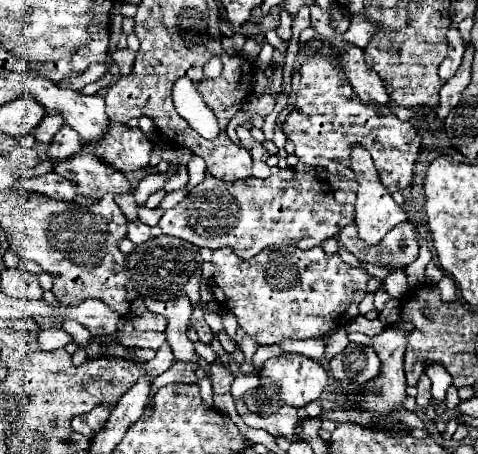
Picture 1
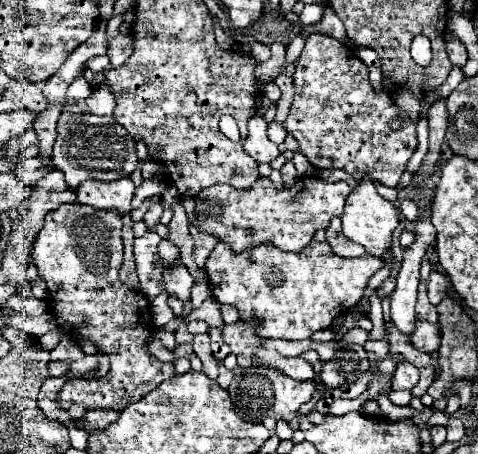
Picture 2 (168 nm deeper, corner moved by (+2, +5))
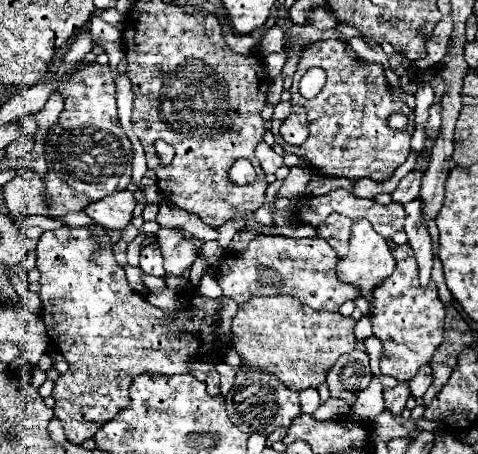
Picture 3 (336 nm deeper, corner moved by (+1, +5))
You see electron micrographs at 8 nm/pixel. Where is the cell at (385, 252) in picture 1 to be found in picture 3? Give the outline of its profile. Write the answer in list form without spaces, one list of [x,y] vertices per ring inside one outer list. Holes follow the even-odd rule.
[[[331,213],[319,227],[317,227],[317,235],[321,239],[325,239],[339,257],[347,255],[349,249],[349,233],[351,233],[351,219],[343,217],[339,213]]]

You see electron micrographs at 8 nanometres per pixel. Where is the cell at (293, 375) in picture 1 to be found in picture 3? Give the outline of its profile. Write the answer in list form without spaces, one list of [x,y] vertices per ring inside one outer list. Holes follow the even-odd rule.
[[[237,373],[237,381],[225,395],[225,403],[233,425],[247,435],[271,435],[277,427],[289,427],[291,421],[301,413],[299,393],[283,387],[279,379],[265,373]]]

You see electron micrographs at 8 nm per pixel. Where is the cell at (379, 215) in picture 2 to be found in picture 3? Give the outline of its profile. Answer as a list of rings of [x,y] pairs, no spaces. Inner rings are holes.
[[[353,221],[353,229],[351,229],[351,239],[349,239],[349,253],[345,257],[339,259],[335,271],[339,281],[355,285],[359,289],[359,295],[367,299],[369,307],[373,307],[373,291],[377,285],[381,285],[395,269],[395,259],[391,255],[391,249],[385,241],[383,235],[375,233],[375,229],[371,229],[369,221]]]

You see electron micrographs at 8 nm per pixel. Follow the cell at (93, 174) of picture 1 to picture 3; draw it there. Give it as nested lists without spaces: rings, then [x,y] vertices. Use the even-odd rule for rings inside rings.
[[[119,191],[119,193],[113,193],[113,195],[97,201],[97,203],[91,203],[85,209],[85,213],[95,223],[99,223],[103,227],[123,231],[133,219],[135,205],[137,205],[137,201],[131,191]]]

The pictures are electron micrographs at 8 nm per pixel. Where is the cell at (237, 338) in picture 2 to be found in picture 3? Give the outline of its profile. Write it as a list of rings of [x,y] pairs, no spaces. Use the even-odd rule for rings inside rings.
[[[253,295],[247,303],[239,305],[237,315],[233,317],[233,347],[237,349],[241,359],[247,361],[247,365],[251,365],[253,369],[273,373],[285,387],[293,391],[303,391],[309,387],[317,389],[325,381],[337,357],[355,349],[355,335],[353,335],[355,323],[357,321],[353,317],[343,317],[339,311],[333,313],[333,311],[311,309],[309,305],[303,305],[299,299],[291,295],[273,295],[273,297]]]

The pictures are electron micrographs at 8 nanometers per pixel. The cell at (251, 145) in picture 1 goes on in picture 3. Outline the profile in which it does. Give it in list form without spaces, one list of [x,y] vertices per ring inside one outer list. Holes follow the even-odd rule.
[[[259,143],[257,149],[255,149],[255,155],[257,155],[257,159],[261,163],[261,169],[265,173],[275,173],[283,165],[283,157],[277,155],[267,143]]]

